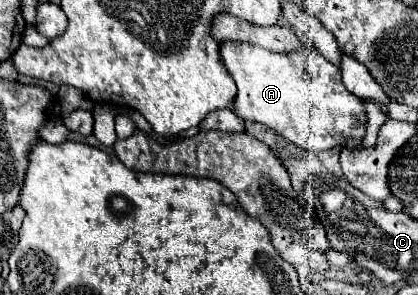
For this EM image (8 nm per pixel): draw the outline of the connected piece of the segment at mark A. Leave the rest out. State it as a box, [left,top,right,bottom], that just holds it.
[219,41,367,151]

